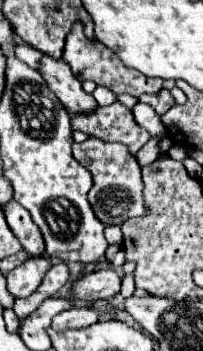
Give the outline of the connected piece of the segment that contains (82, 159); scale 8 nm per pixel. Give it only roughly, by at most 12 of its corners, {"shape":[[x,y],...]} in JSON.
{"shape":[[88,137],[72,153],[104,225],[148,213],[136,157]]}

